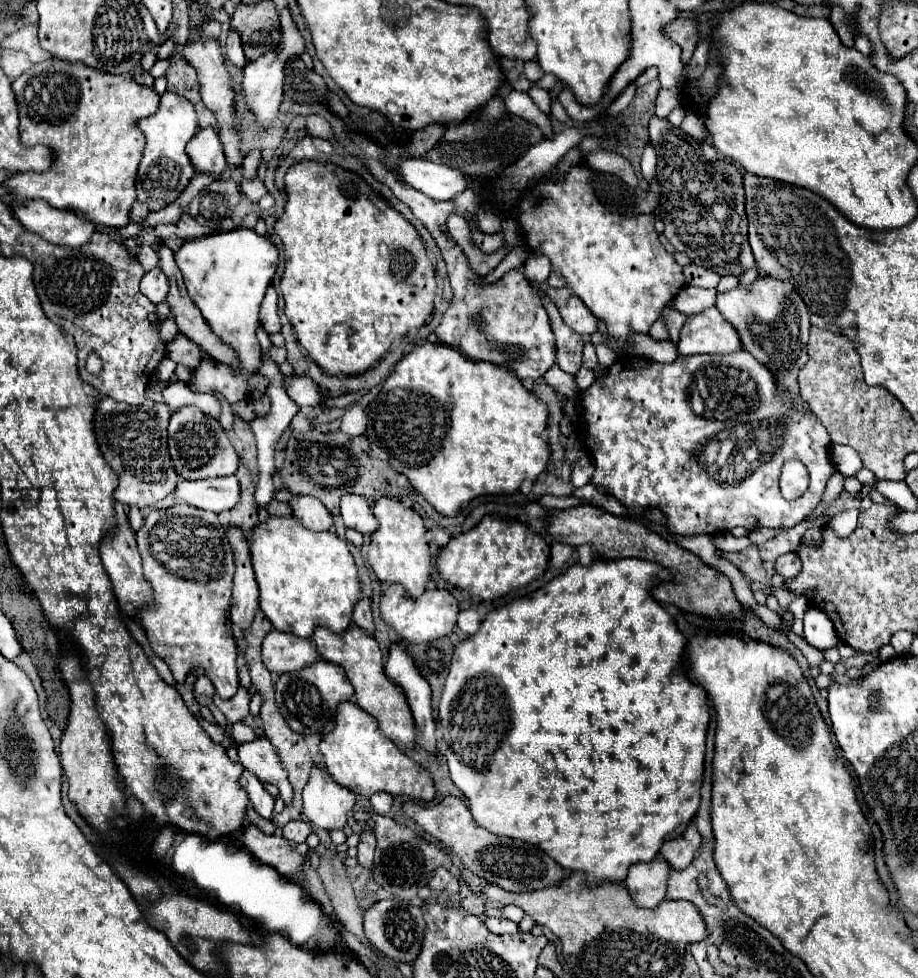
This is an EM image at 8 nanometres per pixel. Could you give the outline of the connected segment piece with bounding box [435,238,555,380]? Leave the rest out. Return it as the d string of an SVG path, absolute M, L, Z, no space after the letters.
M435 238L435 242L445 258L453 286L451 306L435 328L437 340L471 360L509 366L521 380L541 378L555 364L555 336L539 296L525 280L523 272L511 270L493 286L477 286L477 274L469 268L461 248L453 240L445 242L445 238Z

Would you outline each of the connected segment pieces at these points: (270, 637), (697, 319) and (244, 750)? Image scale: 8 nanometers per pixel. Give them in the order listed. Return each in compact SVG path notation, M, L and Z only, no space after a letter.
M271 630L263 640L263 664L269 672L297 672L319 660L319 652L311 640L293 638L293 634L281 634Z
M713 306L687 318L681 330L677 350L681 356L723 354L723 352L731 354L741 350L741 338L737 330Z
M257 738L253 742L245 742L237 750L241 764L245 770L251 770L263 782L275 784L281 792L283 802L289 806L293 800L293 786L287 778L287 770L283 768L275 748L267 738Z

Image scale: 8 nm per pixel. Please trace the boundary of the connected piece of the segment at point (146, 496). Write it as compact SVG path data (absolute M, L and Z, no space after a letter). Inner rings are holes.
M105 398L97 404L95 412L95 434L103 458L119 476L119 486L115 490L115 500L125 506L151 508L175 492L181 480L173 468L167 450L167 424L171 410L167 404L143 402L139 406L129 406L113 398Z

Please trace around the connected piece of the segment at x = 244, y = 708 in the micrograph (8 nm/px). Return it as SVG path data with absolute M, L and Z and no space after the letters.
M239 686L237 694L233 698L229 698L229 700L223 700L217 694L213 696L213 704L225 714L229 724L241 722L241 720L245 720L249 716L249 700L251 700L249 690L243 688L243 686Z

